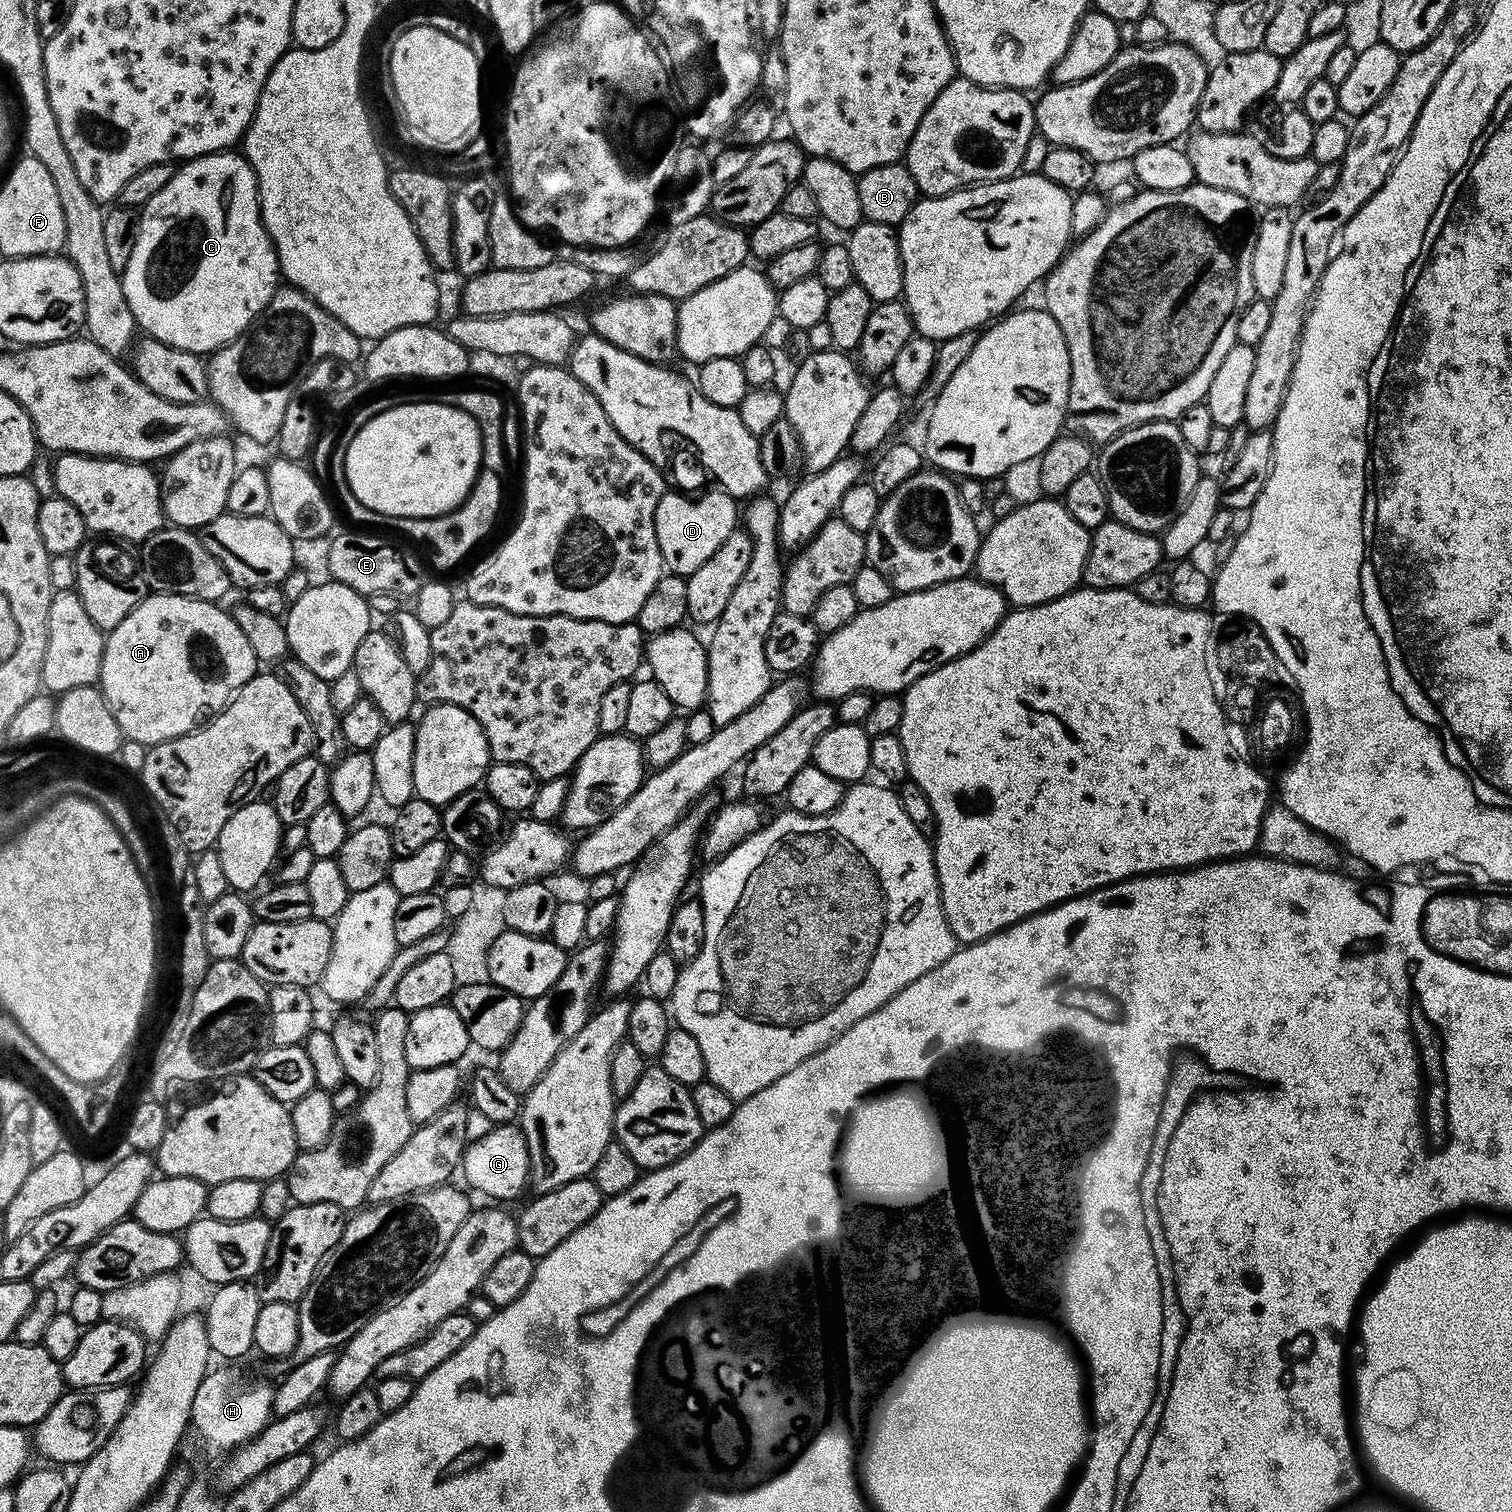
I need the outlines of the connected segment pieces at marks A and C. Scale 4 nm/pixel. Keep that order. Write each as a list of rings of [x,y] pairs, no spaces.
[[[158,592],[145,595],[140,603],[134,606],[134,610],[130,610],[130,614],[126,614],[126,618],[122,618],[122,622],[118,622],[118,626],[110,629],[104,642],[102,670],[100,671],[98,687],[114,714],[114,722],[118,722],[121,737],[128,739],[129,736],[136,744],[151,746],[153,744],[161,744],[167,740],[173,740],[179,736],[185,736],[188,732],[194,732],[205,717],[211,718],[216,713],[221,712],[228,704],[228,701],[236,695],[236,691],[250,677],[257,675],[258,661],[254,650],[250,650],[250,642],[246,642],[246,634],[242,634],[242,630],[238,630],[238,622],[232,617],[231,611],[225,610],[223,612],[220,607],[219,603],[211,600],[199,600],[198,598],[179,596],[169,592]]]
[[[225,150],[212,152],[208,156],[198,156],[195,160],[181,163],[176,173],[139,209],[140,225],[138,226],[138,238],[134,238],[134,250],[130,253],[130,262],[124,267],[122,279],[126,302],[130,302],[130,310],[134,314],[137,325],[144,328],[153,340],[160,340],[163,344],[169,344],[172,348],[180,348],[183,352],[195,352],[197,354],[211,354],[224,344],[229,344],[241,336],[247,328],[253,327],[256,315],[270,302],[270,298],[276,293],[281,283],[280,264],[276,260],[276,247],[272,245],[272,239],[260,221],[260,192],[256,188],[256,175],[243,155],[235,151]]]

